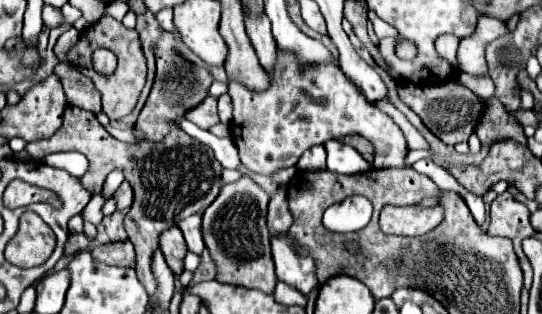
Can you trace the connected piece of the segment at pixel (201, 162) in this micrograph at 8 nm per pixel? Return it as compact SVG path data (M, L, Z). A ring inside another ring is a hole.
M65 106L63 126L49 140L31 142L25 146L25 152L33 156L33 160L43 160L47 154L63 150L77 150L89 158L91 168L81 178L81 182L83 186L87 186L87 190L91 190L91 194L101 192L103 180L111 170L123 170L125 180L131 182L135 190L135 200L123 224L129 240L135 244L137 278L143 282L149 294L153 294L155 278L151 274L151 250L157 248L159 234L191 214L205 212L205 208L217 198L223 186L221 164L215 160L213 152L199 152L199 142L195 138L177 136L177 128L171 130L171 134L167 134L167 138L163 138L161 142L119 142L97 122L97 116L93 112L87 112L77 106ZM205 194L207 204L197 204L205 202Z

